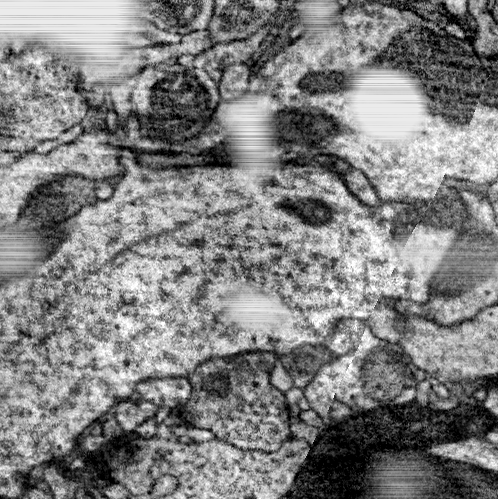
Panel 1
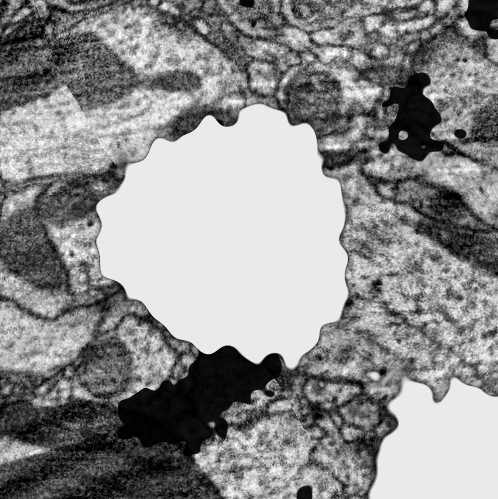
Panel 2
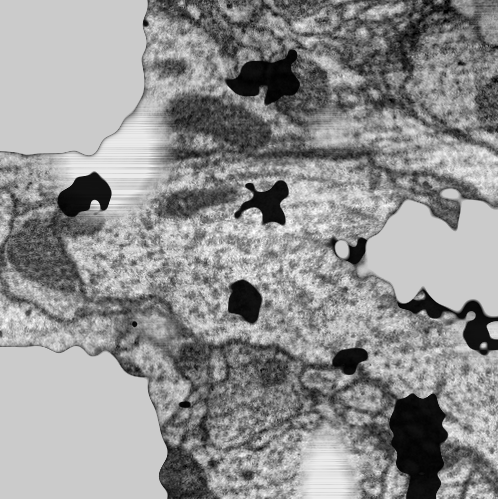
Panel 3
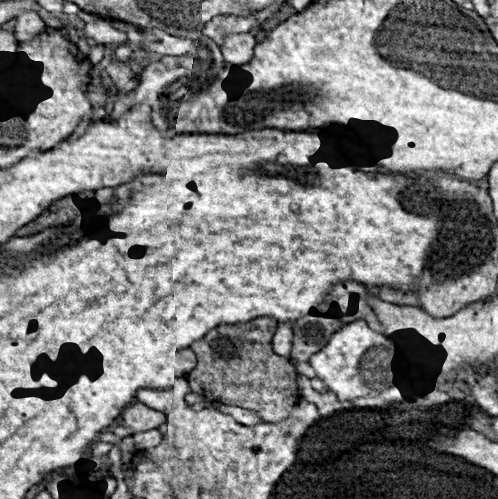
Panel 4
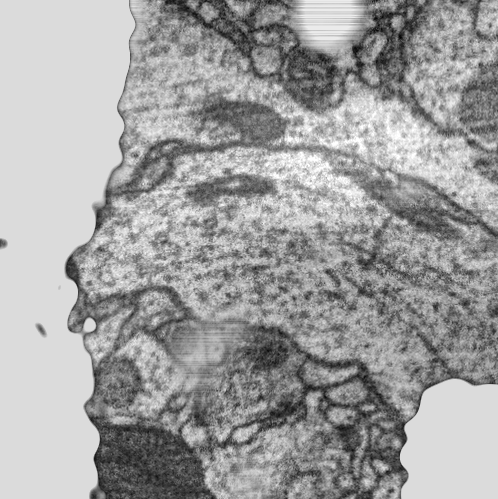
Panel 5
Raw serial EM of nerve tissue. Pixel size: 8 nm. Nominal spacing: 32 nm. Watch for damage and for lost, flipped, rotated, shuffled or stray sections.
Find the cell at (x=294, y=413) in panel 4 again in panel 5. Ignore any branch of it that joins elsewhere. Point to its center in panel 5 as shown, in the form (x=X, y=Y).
(x=194, y=435)

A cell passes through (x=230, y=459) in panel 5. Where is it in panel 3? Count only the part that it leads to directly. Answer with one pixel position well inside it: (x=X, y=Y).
(x=266, y=487)

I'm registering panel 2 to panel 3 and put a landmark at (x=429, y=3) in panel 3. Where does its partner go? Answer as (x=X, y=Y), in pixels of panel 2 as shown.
(x=438, y=22)

